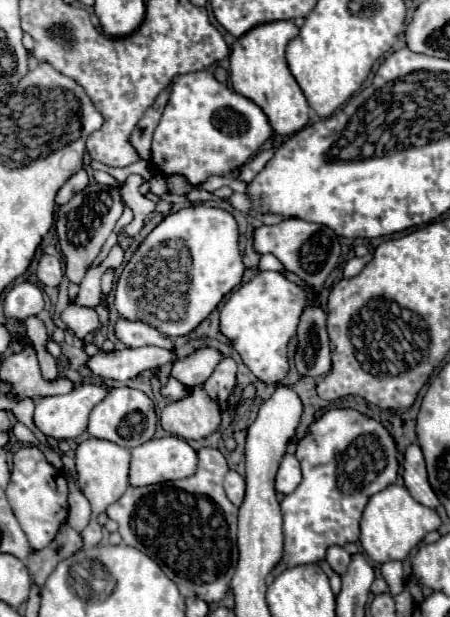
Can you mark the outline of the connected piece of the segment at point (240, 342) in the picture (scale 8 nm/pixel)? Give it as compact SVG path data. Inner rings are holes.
M259 271L249 283L235 289L221 309L221 333L239 353L251 373L267 383L279 385L289 371L287 347L297 333L299 317L309 303L307 289L277 271Z

